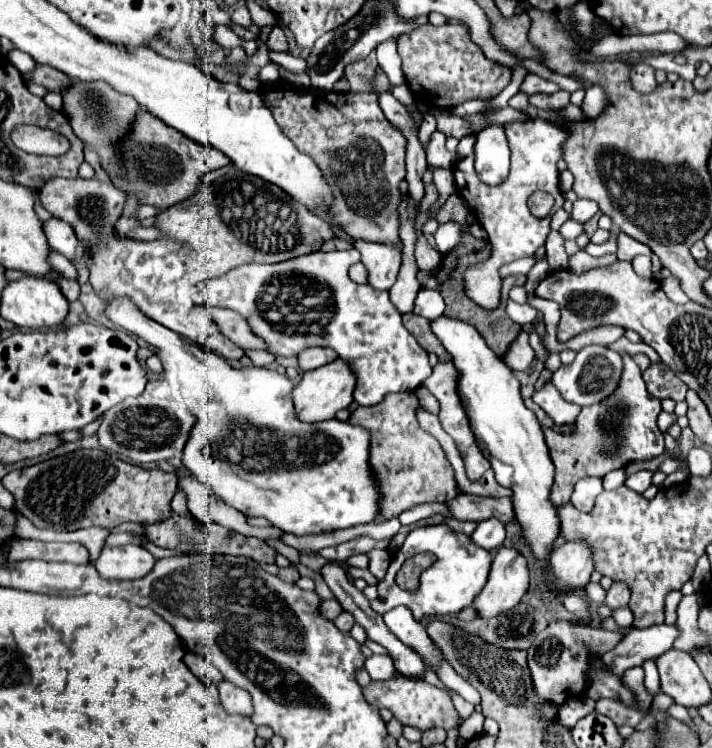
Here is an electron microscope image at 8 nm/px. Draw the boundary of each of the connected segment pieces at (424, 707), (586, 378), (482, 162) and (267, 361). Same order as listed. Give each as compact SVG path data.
M390 679L390 681L372 681L368 687L362 689L364 697L370 705L378 707L378 709L390 709L394 713L394 717L398 721L402 721L404 725L412 725L418 727L422 731L432 729L432 727L442 727L442 729L458 729L462 725L462 719L458 715L458 711L454 711L454 703L450 699L450 695L440 689L434 687L426 681L412 681L412 679Z
M588 345L582 351L578 351L576 359L570 365L562 365L554 375L552 375L552 385L558 389L558 393L570 401L576 403L580 407L588 407L588 405L596 405L600 401L604 401L606 397L610 397L622 379L622 357L614 351L604 349L602 345Z
M490 125L476 135L476 173L484 183L502 183L510 167L510 149L500 125Z
M245 350L245 354L251 359L253 365L259 367L268 366L276 360L276 357L266 350Z

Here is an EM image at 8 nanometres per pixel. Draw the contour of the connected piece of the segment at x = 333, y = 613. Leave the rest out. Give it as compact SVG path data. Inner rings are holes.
M336 599L322 601L322 605L320 605L320 613L322 613L326 619L332 619L332 621L334 621L342 611L344 611L344 609L342 609L342 605L340 605Z

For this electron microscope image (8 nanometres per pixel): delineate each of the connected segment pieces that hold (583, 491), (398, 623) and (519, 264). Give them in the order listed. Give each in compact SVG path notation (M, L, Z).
M586 477L586 479L578 481L578 485L574 487L572 505L582 509L582 511L590 511L594 507L596 497L602 491L604 491L604 487L602 487L602 479L600 477Z
M398 607L392 609L388 613L384 613L384 621L388 625L388 629L406 645L410 645L414 651L418 651L418 655L426 661L426 665L430 669L434 669L440 653L434 649L432 639L426 633L424 625L418 625L410 613L410 609L406 607Z
M526 257L526 259L518 259L512 263L506 263L500 267L500 277L508 277L508 275L526 275L532 267L534 267L534 257Z

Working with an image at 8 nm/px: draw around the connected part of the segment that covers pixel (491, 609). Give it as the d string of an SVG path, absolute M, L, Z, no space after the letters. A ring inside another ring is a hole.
M500 547L492 561L490 577L474 599L480 619L492 619L514 609L528 591L528 563L514 547Z

